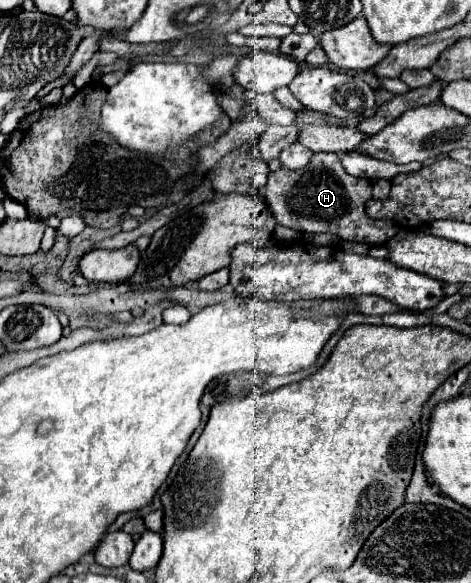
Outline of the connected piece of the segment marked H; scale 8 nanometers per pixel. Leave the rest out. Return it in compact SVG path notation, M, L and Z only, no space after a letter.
M331 152L313 154L313 160L301 170L279 168L271 172L263 200L267 200L267 208L271 208L277 224L297 232L331 232L341 240L365 242L369 246L383 246L399 232L399 226L391 220L371 220L367 216L365 204L371 200L371 182L349 176L339 156Z

